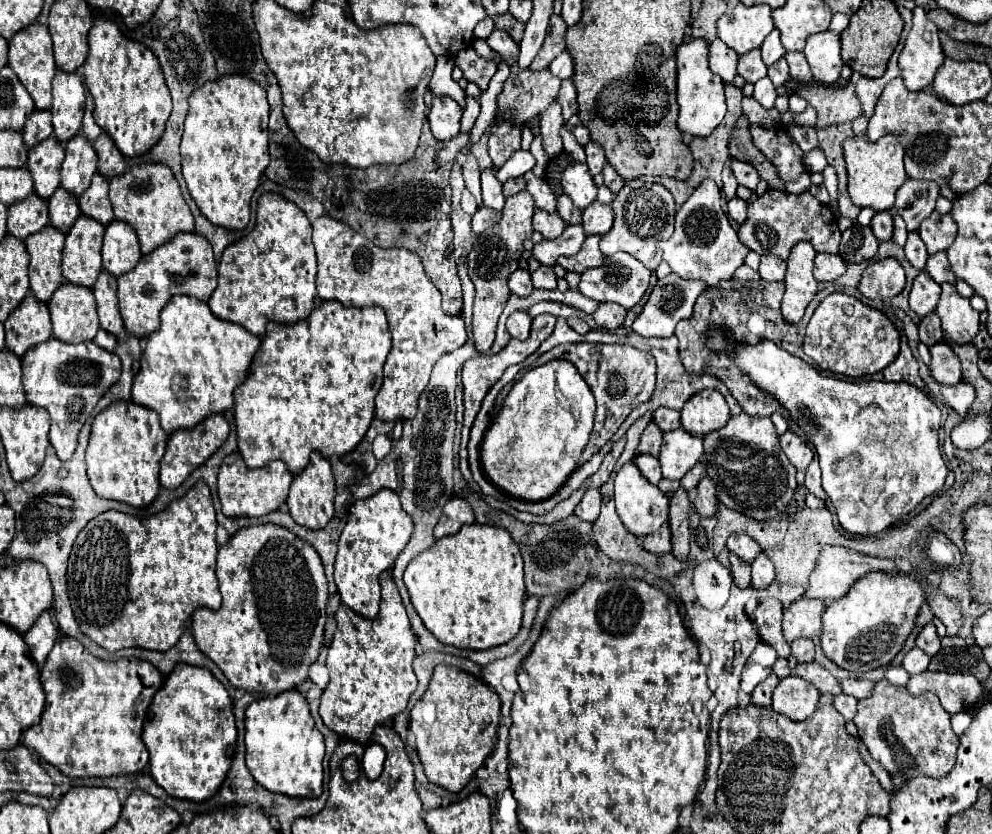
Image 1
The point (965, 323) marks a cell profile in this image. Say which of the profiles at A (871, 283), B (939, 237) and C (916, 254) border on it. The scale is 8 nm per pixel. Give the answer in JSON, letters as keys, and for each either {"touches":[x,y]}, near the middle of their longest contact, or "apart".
{"A":"apart","B":"apart","C":"apart"}

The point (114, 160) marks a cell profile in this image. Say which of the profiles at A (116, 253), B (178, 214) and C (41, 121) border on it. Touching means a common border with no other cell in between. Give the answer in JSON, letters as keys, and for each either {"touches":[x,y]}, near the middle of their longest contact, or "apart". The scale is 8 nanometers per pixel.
{"A":"apart","B":{"touches":[119,175]},"C":"apart"}

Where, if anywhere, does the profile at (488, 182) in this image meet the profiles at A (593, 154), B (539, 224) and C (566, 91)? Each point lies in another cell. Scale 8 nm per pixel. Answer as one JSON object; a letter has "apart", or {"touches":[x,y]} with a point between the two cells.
{"A":"apart","B":"apart","C":"apart"}

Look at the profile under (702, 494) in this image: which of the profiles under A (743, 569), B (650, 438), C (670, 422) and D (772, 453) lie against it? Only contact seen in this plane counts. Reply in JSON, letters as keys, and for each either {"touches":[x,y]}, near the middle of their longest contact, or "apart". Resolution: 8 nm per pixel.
{"A":"apart","B":"apart","C":"apart","D":{"touches":[715,487]}}

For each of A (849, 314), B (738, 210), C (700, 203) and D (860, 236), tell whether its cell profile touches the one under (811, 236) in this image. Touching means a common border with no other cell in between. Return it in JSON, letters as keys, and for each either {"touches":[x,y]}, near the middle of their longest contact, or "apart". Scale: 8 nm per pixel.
{"A":"apart","B":{"touches":[746,214]},"C":{"touches":[742,242]},"D":{"touches":[839,242]}}

